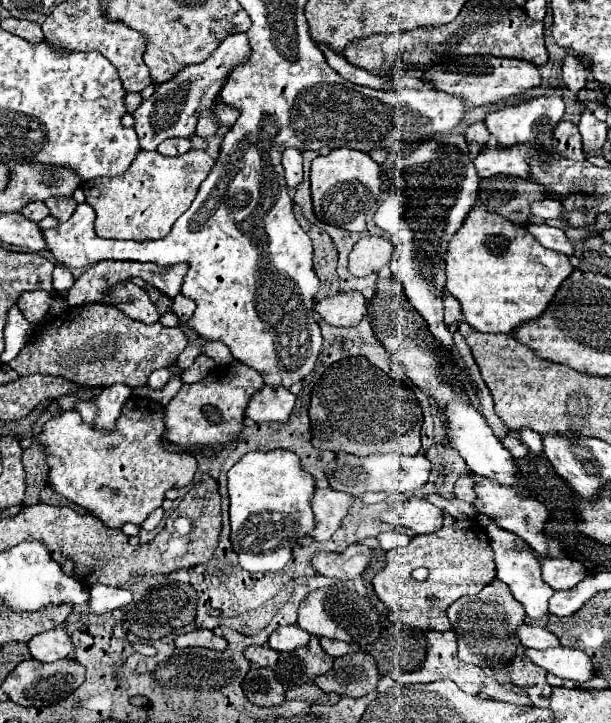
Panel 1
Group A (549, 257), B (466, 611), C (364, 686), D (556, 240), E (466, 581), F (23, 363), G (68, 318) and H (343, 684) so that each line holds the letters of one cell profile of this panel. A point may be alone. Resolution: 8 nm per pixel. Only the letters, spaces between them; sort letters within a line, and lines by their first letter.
A
B
C H
D
E
F G

